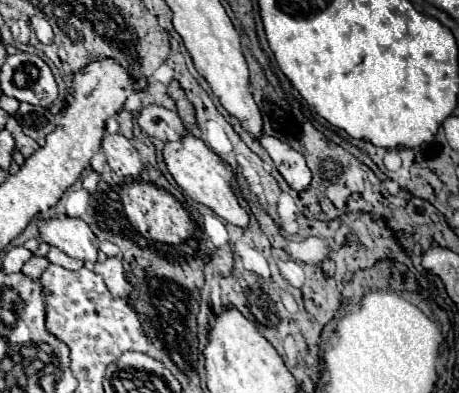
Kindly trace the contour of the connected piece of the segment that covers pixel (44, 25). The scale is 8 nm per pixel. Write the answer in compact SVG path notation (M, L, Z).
M33 17L31 27L33 27L33 31L41 43L45 43L45 45L53 43L53 29L51 29L49 21L45 21L43 17Z

